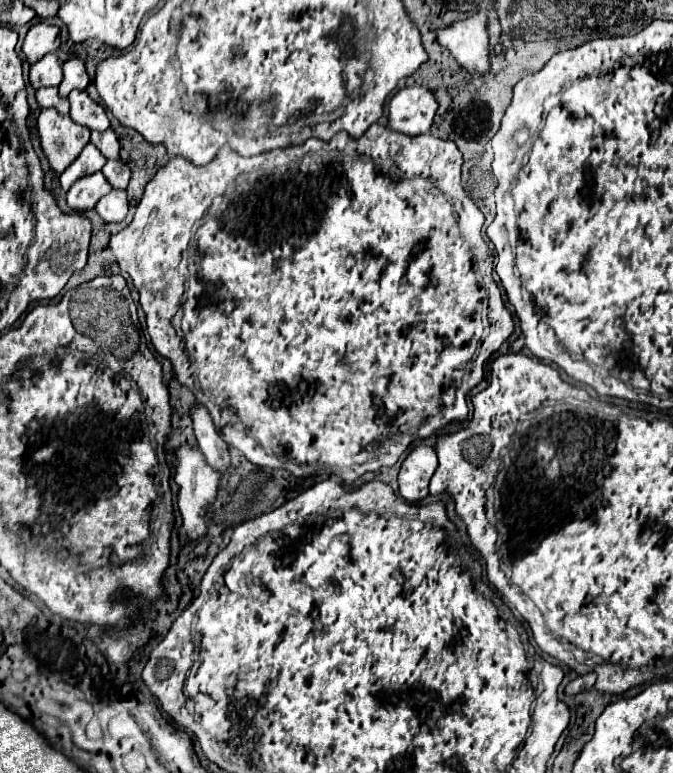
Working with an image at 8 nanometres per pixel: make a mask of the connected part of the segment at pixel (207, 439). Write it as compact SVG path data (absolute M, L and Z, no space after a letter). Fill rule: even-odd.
M195 405L195 409L191 411L191 417L193 417L193 427L195 427L195 437L199 441L199 449L207 457L207 463L213 469L219 469L219 473L229 471L231 457L229 457L227 443L219 437L209 413L201 405Z

